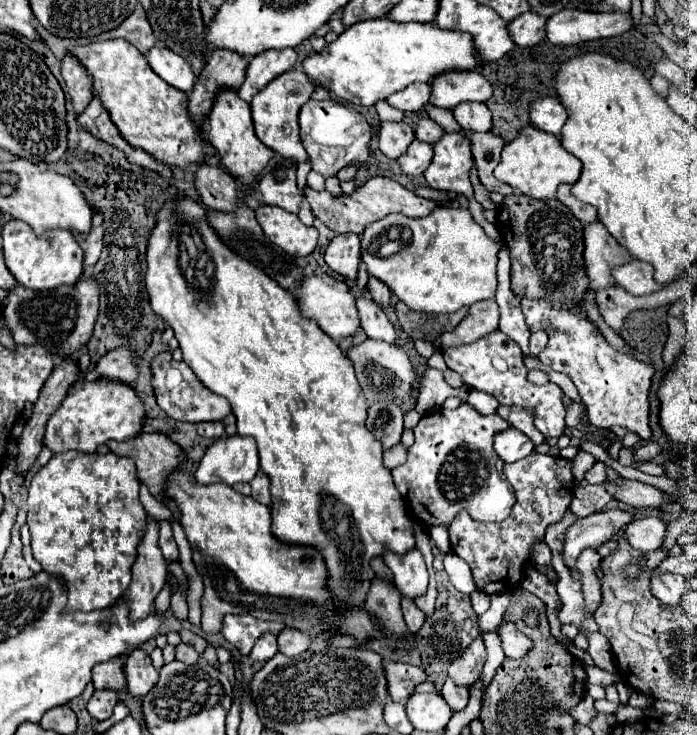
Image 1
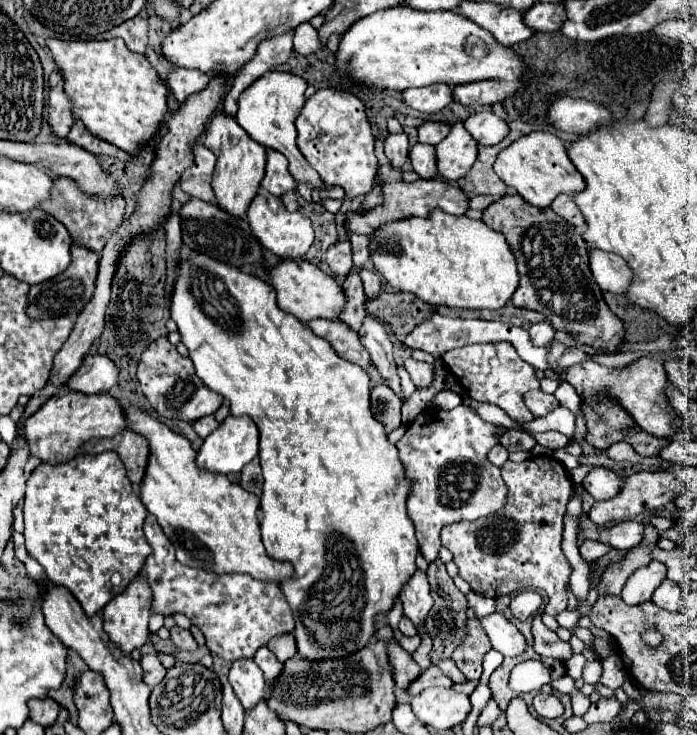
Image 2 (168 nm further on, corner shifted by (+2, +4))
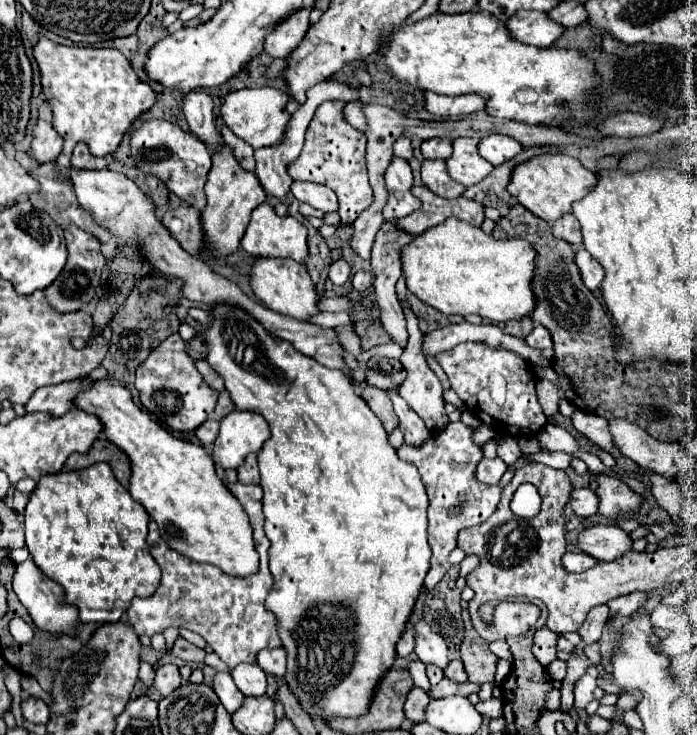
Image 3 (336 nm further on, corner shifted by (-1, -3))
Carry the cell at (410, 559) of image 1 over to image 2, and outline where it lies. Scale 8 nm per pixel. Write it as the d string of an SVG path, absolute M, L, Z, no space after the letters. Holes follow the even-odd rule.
M417 570L411 580L405 584L405 588L399 594L399 600L403 602L403 612L405 616L413 622L413 626L417 628L417 632L427 632L425 628L425 620L427 620L427 612L433 606L433 598L429 594L429 584L427 584L427 576Z

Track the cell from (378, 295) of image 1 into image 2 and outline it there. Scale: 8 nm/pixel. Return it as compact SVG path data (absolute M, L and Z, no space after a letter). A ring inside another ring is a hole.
M363 268L363 270L359 272L359 276L361 276L361 282L363 282L363 286L365 286L365 294L367 294L369 298L377 296L379 290L381 290L381 276L379 276L377 272L373 272L373 270L367 270L367 268Z

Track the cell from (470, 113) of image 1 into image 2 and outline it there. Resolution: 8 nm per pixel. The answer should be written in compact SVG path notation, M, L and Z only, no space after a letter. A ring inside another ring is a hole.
M475 112L463 124L467 132L483 146L495 146L509 134L507 122L493 112Z

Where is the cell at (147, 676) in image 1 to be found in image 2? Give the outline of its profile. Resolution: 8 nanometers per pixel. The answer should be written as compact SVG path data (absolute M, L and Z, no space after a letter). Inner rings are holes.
M147 654L147 656L143 656L141 658L141 666L143 666L143 680L145 680L145 684L149 684L151 688L153 686L157 686L163 678L165 678L165 674L167 674L167 670L163 668L163 664L159 662L159 658L157 658L157 654Z

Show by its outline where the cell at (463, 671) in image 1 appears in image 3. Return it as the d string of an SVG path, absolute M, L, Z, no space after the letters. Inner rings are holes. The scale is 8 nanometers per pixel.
M464 611L462 617L464 617L464 627L466 627L466 637L460 645L460 655L464 661L464 669L468 673L468 681L476 685L492 683L498 657L488 649L488 643L480 639L480 635L476 635L476 629L472 627L468 611Z

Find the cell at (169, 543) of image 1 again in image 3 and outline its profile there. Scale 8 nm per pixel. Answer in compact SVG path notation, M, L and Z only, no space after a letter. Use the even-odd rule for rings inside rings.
M234 483L228 485L228 489L238 497L238 501L242 503L242 507L246 509L248 517L250 517L250 525L254 529L254 539L256 539L256 551L260 553L260 571L256 575L250 577L232 577L222 573L218 567L214 565L202 565L202 563L194 563L182 555L178 555L176 551L172 551L158 533L158 527L154 521L150 521L148 525L148 549L150 555L156 559L156 563L162 569L162 579L156 587L156 591L144 599L132 599L130 609L128 609L128 621L134 625L138 635L148 635L152 637L154 633L162 633L166 627L186 627L198 635L202 635L206 639L206 643L212 647L212 651L230 667L234 669L238 663L256 663L256 651L262 649L270 649L270 647L280 647L280 635L278 635L278 627L276 627L276 615L272 615L264 603L268 597L268 591L272 589L272 573L268 571L268 547L270 541L264 535L264 515L262 515L262 489L256 485L242 485L242 483Z

